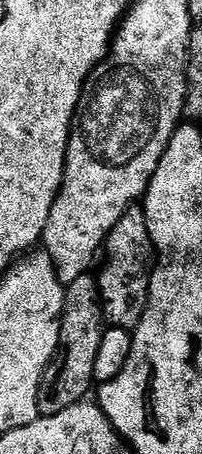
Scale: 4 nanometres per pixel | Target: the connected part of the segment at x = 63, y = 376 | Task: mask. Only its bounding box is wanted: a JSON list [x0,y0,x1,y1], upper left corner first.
[38,279,104,416]

